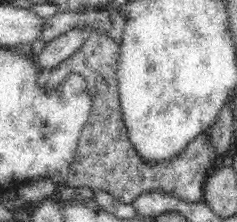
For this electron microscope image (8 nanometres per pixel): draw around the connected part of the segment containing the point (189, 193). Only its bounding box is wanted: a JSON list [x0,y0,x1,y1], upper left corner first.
[37,30,216,204]

